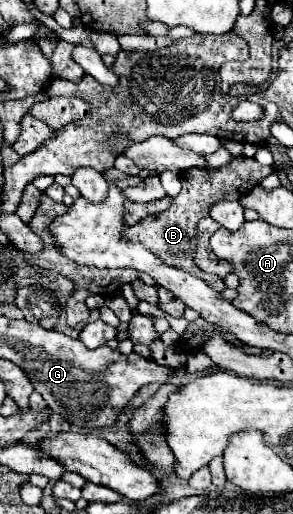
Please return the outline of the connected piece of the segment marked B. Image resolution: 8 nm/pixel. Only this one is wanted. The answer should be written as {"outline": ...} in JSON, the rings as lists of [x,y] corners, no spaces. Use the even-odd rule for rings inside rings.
{"outline":[[[236,157],[230,163],[218,167],[218,169],[188,169],[180,175],[182,181],[182,191],[172,197],[172,205],[158,213],[158,215],[148,215],[142,221],[138,221],[136,225],[126,229],[126,237],[130,241],[140,241],[144,243],[152,253],[156,253],[160,259],[164,259],[168,265],[180,267],[184,271],[190,271],[196,277],[202,277],[204,281],[208,281],[216,291],[224,291],[226,283],[218,275],[210,275],[198,269],[198,265],[192,261],[192,253],[194,253],[194,233],[196,233],[196,225],[202,217],[208,215],[208,207],[220,199],[240,199],[250,187],[258,185],[264,177],[268,177],[270,173],[274,173],[274,167],[262,167],[256,159],[248,159],[248,157]]]}

